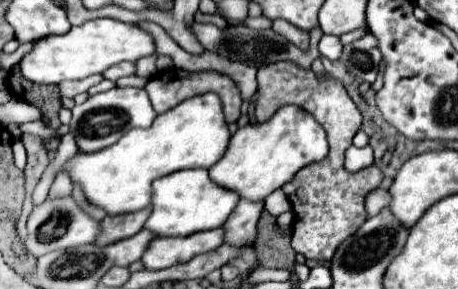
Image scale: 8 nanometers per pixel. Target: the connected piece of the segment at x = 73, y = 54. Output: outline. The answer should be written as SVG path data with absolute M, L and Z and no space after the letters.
M113 18L89 20L83 26L73 26L67 34L41 38L35 48L19 62L21 74L35 84L59 84L63 80L81 80L91 74L101 74L119 62L137 62L155 54L155 40L137 24L127 24Z

